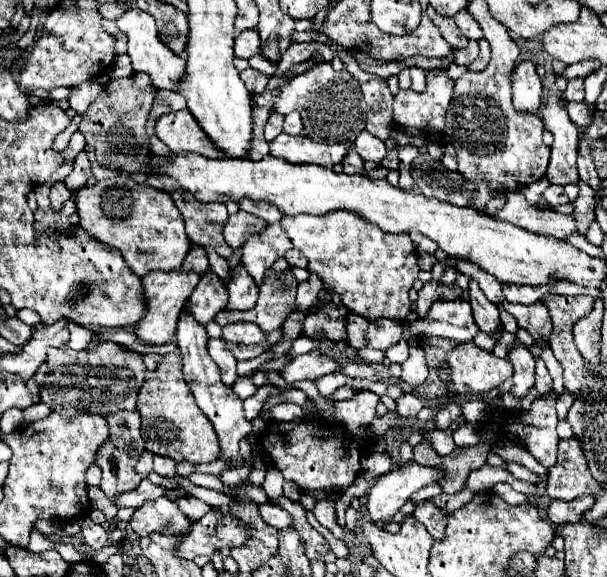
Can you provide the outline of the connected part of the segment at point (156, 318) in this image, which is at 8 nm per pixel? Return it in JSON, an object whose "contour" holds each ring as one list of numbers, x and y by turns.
{"contour":[[183,266,177,270,157,270,157,272,149,272,147,276,143,276,143,288,145,288,145,298,147,298,147,314,145,318,141,318,141,322,137,324,137,336,141,340,147,340,149,346,157,346,157,344,167,344,169,340,175,338,175,328,177,328,177,320,181,314,181,308,185,306,185,300,189,298,189,292,193,292,193,288,199,284,201,280,201,272,193,272,193,270,185,270]]}

